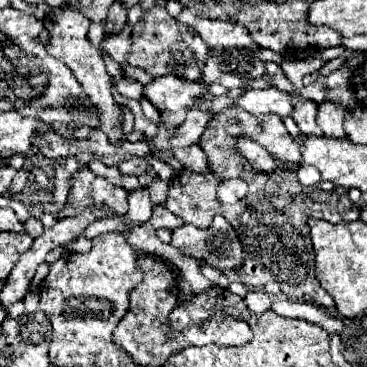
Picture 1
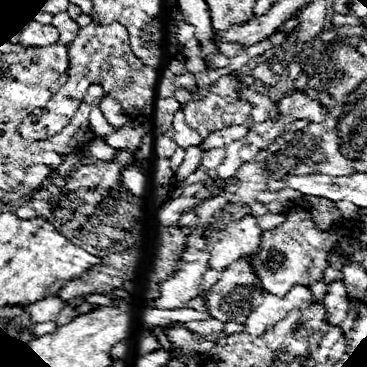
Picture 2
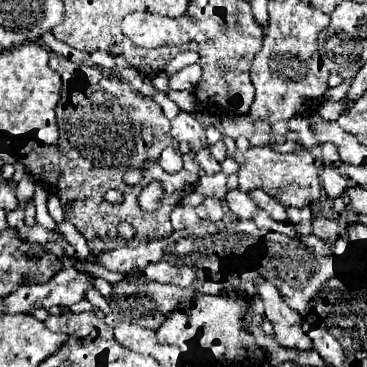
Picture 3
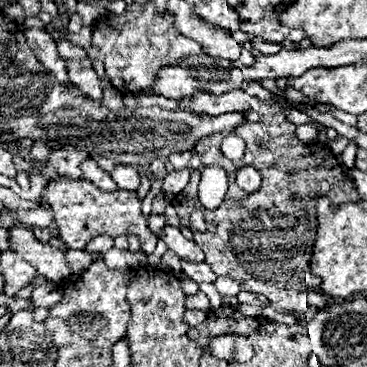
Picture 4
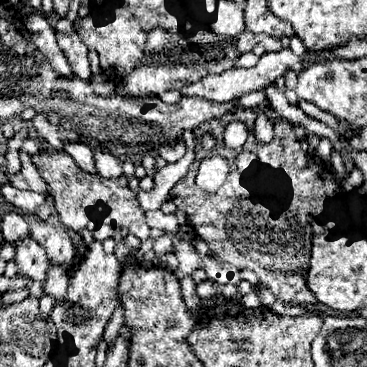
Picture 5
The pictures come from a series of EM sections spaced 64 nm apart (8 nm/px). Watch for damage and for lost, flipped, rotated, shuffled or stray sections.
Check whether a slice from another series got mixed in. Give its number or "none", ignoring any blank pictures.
none

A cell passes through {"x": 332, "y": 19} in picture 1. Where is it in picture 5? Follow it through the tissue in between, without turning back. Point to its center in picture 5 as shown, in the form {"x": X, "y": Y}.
{"x": 328, "y": 6}

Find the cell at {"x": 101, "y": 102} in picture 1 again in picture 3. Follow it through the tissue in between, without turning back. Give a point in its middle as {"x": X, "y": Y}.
{"x": 286, "y": 322}

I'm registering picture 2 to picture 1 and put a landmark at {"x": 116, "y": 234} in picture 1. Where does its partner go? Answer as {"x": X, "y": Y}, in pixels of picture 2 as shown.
{"x": 175, "y": 99}

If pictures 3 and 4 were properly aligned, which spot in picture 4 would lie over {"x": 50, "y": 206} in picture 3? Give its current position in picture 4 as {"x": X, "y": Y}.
{"x": 309, "y": 134}

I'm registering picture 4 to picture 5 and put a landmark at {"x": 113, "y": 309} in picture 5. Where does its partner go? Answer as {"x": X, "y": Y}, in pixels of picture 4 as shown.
{"x": 125, "y": 318}

